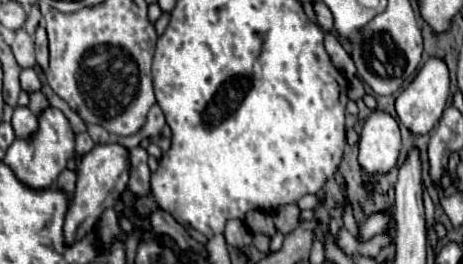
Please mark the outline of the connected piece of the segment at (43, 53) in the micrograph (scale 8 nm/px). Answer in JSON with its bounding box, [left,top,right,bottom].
[36,25,48,71]

